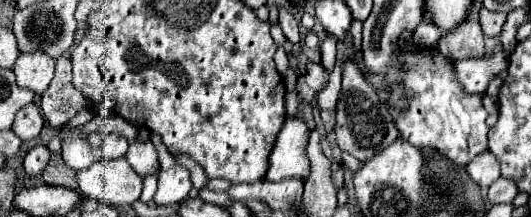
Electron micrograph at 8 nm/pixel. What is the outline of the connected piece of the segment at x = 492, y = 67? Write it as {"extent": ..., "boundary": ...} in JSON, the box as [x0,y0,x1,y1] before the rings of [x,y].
{"extent":[454,50,509,93],"boundary":[[[502,50],[490,59],[454,61],[456,77],[468,93],[484,93],[490,80],[507,69],[509,55]]]}

